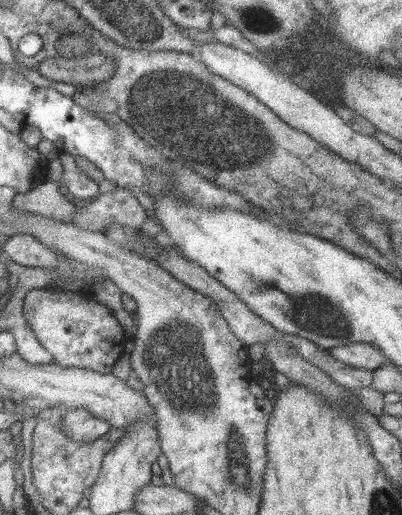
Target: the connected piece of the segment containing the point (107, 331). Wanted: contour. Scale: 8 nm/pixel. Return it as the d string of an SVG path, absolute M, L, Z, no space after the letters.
M48 288L31 290L25 296L23 315L41 346L49 354L53 354L54 363L62 367L84 368L107 374L112 372L113 365L125 353L124 348L128 338L124 328L117 322L113 312L105 304L97 302L92 295L81 296L78 292L72 291L52 292Z

